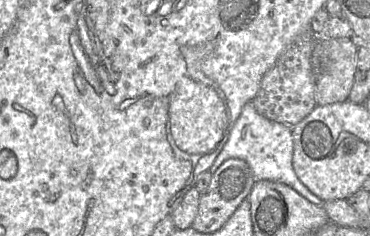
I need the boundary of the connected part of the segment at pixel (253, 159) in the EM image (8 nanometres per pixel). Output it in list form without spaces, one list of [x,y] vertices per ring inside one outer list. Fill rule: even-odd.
[[[248,102],[243,106],[226,143],[208,171],[213,175],[224,161],[231,158],[242,159],[251,168],[255,182],[269,180],[288,185],[311,203],[323,207],[324,201],[309,191],[296,176],[292,166],[292,157],[292,127],[261,116],[257,113],[252,103]]]

